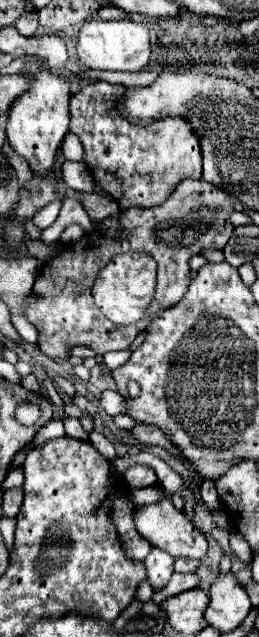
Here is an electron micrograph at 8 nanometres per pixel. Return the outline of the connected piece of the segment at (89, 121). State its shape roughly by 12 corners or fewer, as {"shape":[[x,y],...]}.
{"shape":[[122,85],[74,97],[82,163],[120,211],[160,205],[202,177],[184,117],[140,127]]}

